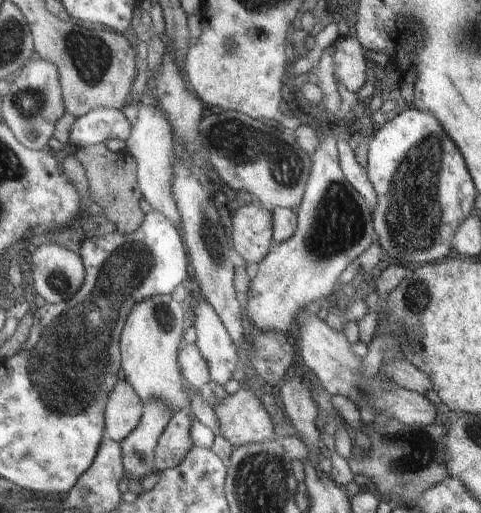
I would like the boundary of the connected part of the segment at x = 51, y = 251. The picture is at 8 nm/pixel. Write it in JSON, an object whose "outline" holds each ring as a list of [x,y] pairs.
{"outline":[[[43,245],[32,247],[32,250],[31,271],[27,277],[30,292],[39,294],[51,304],[59,304],[74,297],[86,281],[86,267],[81,255],[61,245]]]}

